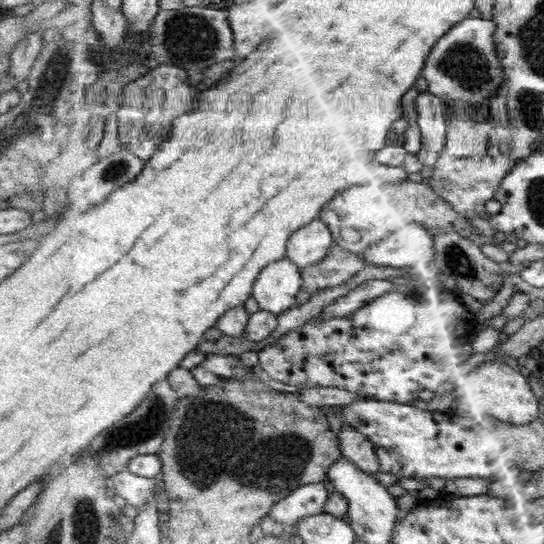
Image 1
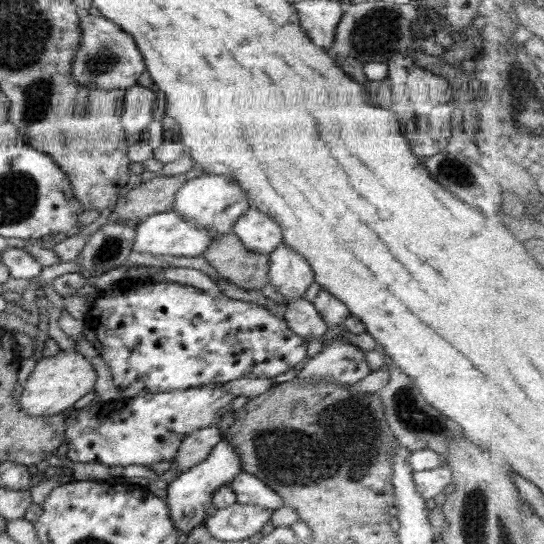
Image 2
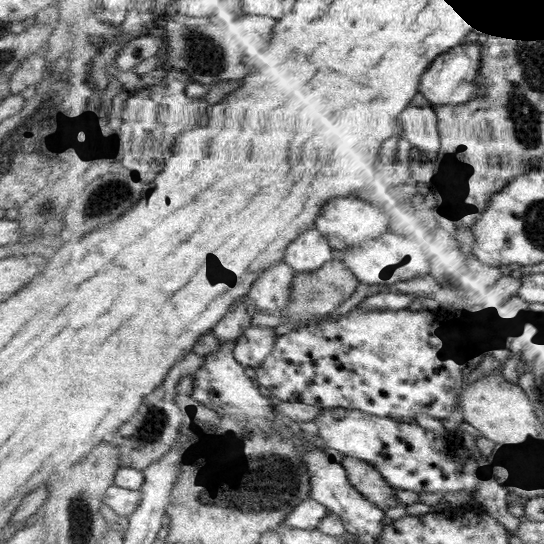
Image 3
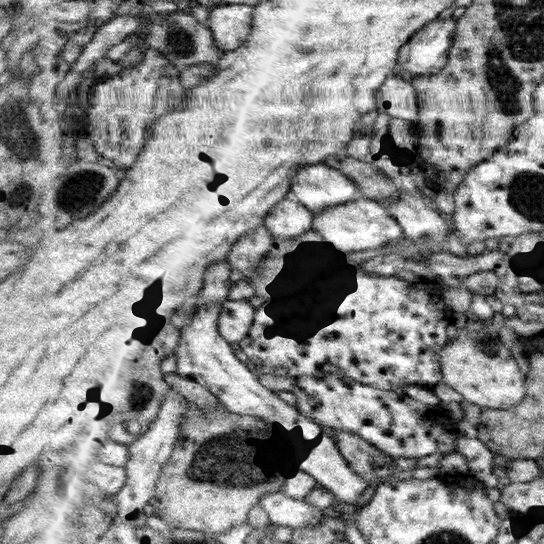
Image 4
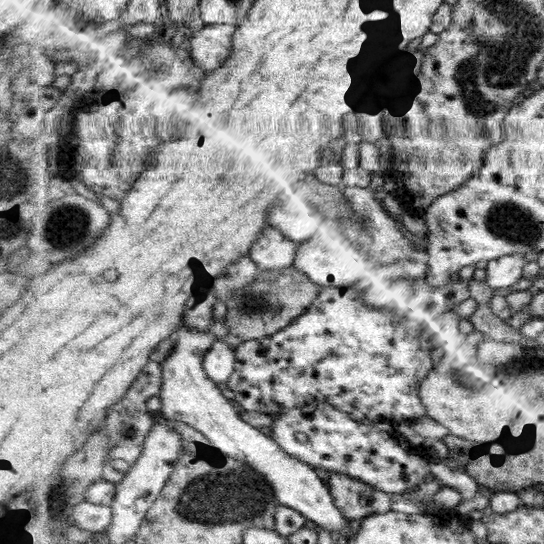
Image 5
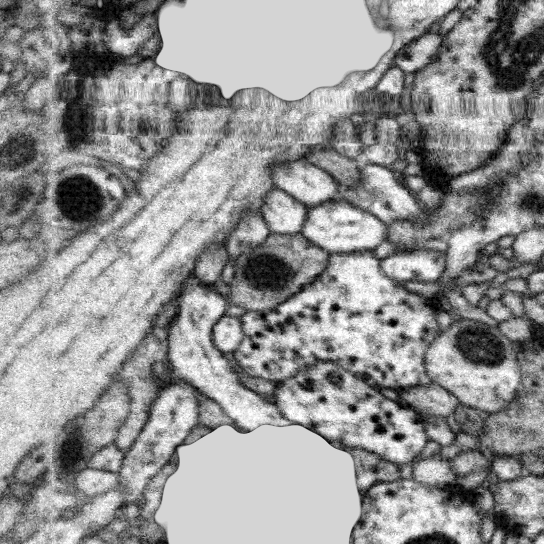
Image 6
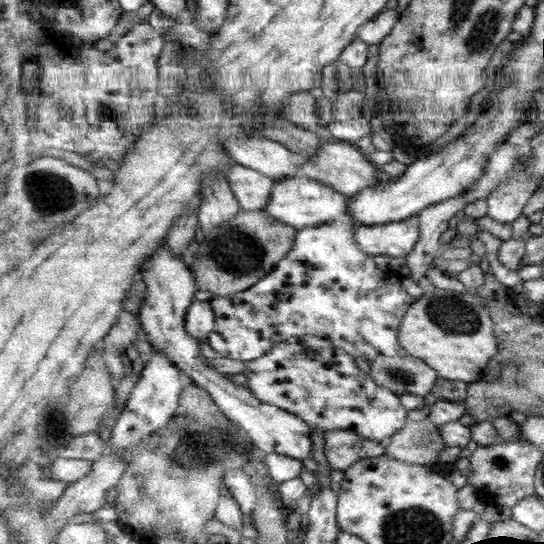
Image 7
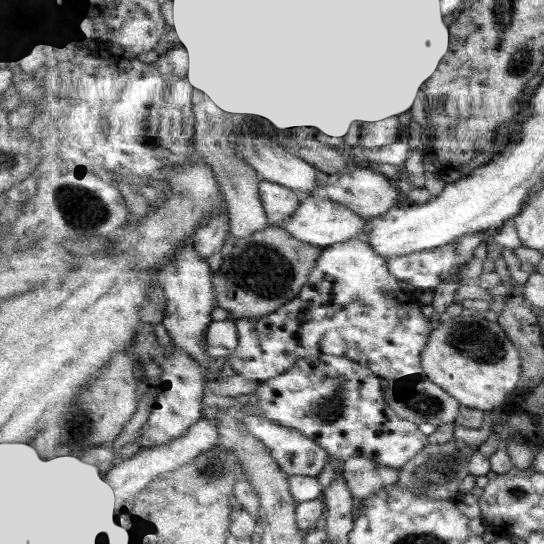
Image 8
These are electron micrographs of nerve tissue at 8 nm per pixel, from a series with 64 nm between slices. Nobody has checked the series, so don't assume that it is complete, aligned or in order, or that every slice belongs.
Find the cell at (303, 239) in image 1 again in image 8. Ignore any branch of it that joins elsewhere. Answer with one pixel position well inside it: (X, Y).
(281, 203)

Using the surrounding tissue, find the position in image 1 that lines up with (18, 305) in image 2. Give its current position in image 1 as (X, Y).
(541, 311)

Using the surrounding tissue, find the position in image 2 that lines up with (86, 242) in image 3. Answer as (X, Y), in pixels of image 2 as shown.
(479, 225)

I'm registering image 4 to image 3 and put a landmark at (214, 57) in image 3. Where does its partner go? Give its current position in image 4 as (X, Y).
(183, 40)

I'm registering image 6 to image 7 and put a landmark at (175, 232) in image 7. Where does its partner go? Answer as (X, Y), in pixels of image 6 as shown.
(204, 248)

